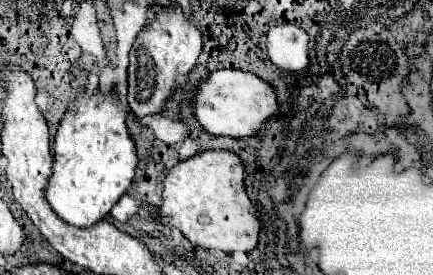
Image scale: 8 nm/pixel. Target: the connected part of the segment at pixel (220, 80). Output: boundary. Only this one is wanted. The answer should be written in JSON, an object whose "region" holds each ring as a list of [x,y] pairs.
{"region":[[[221,69],[209,73],[205,83],[199,85],[199,91],[193,99],[193,113],[211,135],[225,137],[255,137],[265,121],[279,113],[279,103],[275,89],[265,79],[245,73],[239,69]]]}

